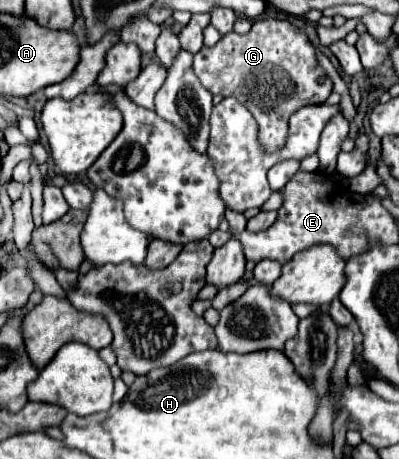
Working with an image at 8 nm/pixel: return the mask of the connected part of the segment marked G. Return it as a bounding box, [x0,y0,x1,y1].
[193,19,333,151]

